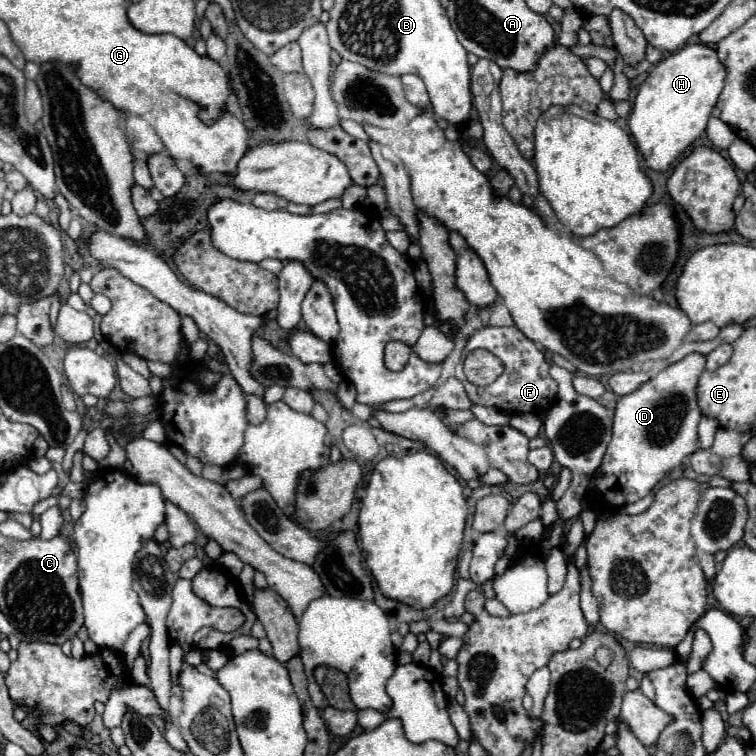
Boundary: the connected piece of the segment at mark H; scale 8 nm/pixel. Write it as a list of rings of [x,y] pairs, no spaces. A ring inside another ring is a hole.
[[[689,44],[653,66],[629,114],[629,130],[645,168],[667,172],[679,156],[693,146],[707,126],[711,110],[723,90],[723,80],[725,68],[719,64],[717,52],[705,44]]]

